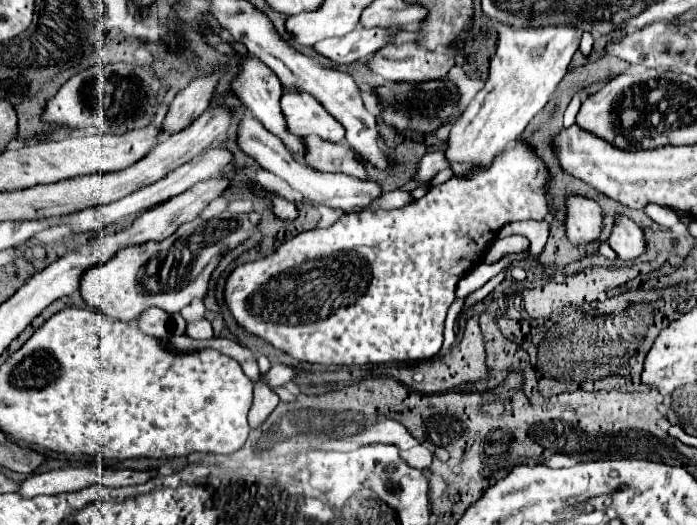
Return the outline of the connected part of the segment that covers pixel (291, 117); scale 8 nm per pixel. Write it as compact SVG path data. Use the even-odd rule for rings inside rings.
M285 93L281 99L281 109L293 135L319 135L333 143L345 139L345 127L337 123L337 119L333 119L333 115L329 115L329 111L325 111L325 107L321 107L321 103L313 99L313 95Z

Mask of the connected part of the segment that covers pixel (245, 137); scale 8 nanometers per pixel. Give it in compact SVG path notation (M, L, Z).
M247 113L239 125L239 137L237 137L237 145L251 155L263 169L271 171L273 175L285 179L295 191L299 191L303 195L303 199L307 201L315 201L321 203L325 207L331 209L343 209L343 211L351 211L355 207L369 207L377 197L381 197L381 187L379 183L373 181L363 181L351 175L341 175L341 173L323 173L317 169L311 169L305 163L295 161L295 157L291 155L291 151L281 143L279 137L275 137L273 133L265 131L265 127L251 115Z

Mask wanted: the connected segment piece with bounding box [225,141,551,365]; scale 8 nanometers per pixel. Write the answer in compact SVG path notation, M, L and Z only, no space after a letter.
M517 141L513 147L505 149L501 155L495 157L495 163L489 169L467 173L467 177L451 177L447 183L435 185L429 189L429 193L421 199L417 199L413 205L407 205L403 209L393 211L359 211L359 213L343 213L341 219L327 227L327 229L311 229L295 235L293 239L285 241L273 255L267 255L263 259L245 263L237 267L225 285L225 299L233 313L233 317L239 321L241 327L245 327L249 333L265 339L273 347L285 351L297 361L307 363L321 363L321 365L365 365L365 363L399 363L399 361L415 361L415 359L429 359L435 357L443 345L443 323L449 305L455 299L455 289L459 279L463 279L475 265L479 265L481 255L485 253L487 245L495 239L497 231L513 221L525 221L535 219L541 221L549 213L547 205L547 185L551 181L549 167L537 157L535 149L527 141Z

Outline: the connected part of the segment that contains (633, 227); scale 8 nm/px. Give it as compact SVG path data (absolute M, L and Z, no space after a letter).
M625 215L615 217L615 225L613 225L613 231L611 231L607 243L625 261L633 261L645 251L643 231L639 229L639 225L635 221L631 221Z

